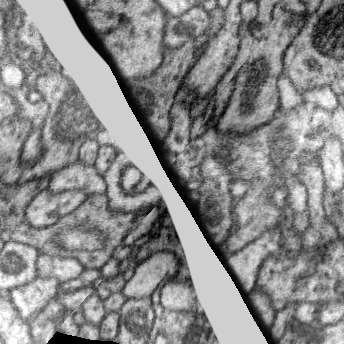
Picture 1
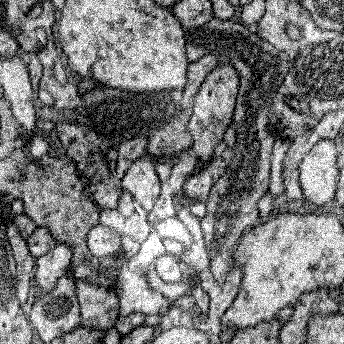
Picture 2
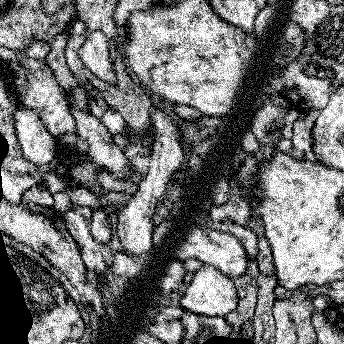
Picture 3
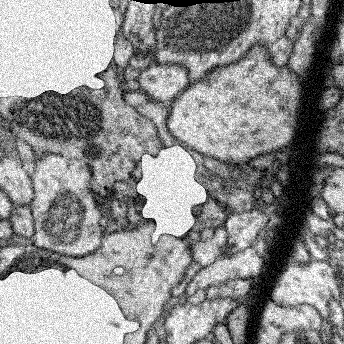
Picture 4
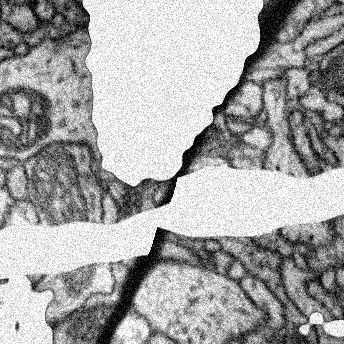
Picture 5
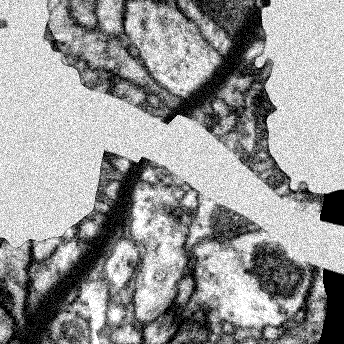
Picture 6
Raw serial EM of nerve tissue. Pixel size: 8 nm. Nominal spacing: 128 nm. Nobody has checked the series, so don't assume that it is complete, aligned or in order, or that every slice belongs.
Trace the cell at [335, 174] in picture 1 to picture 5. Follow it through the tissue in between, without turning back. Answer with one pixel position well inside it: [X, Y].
[64, 184]

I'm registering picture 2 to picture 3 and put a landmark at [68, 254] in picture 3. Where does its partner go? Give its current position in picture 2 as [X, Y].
[2, 256]

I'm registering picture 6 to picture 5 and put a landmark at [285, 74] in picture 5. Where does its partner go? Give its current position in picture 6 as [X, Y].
[7, 258]

